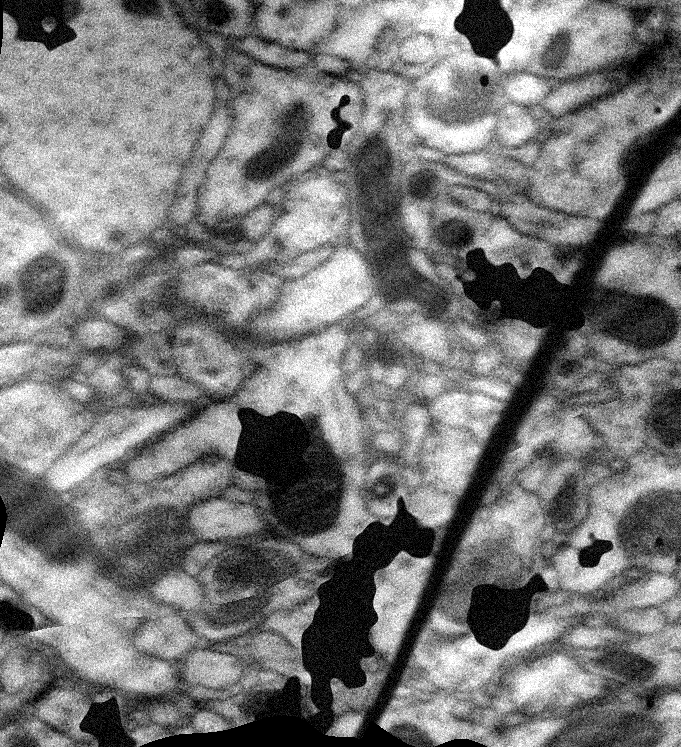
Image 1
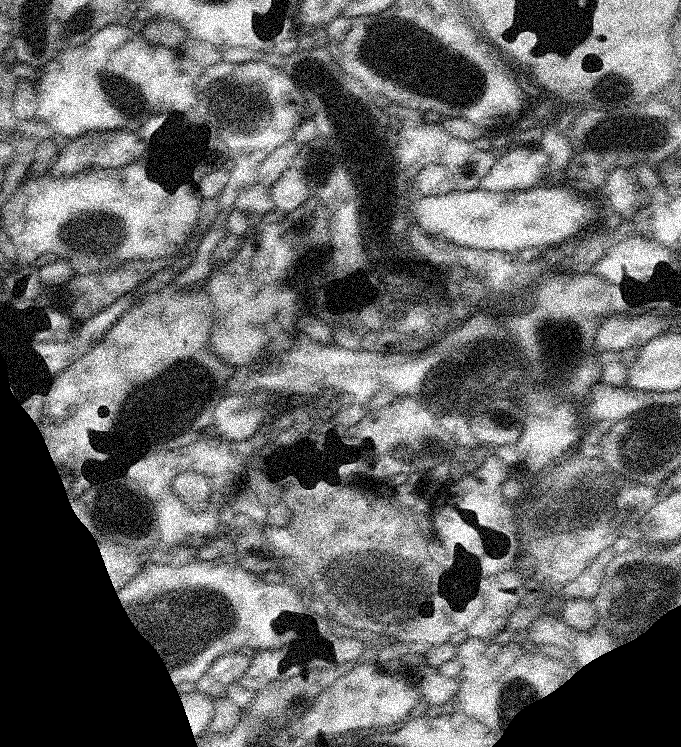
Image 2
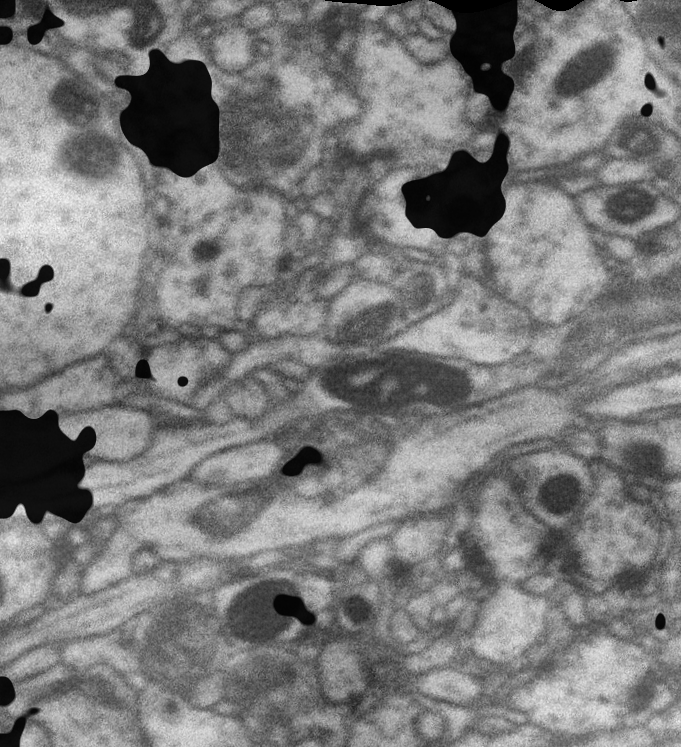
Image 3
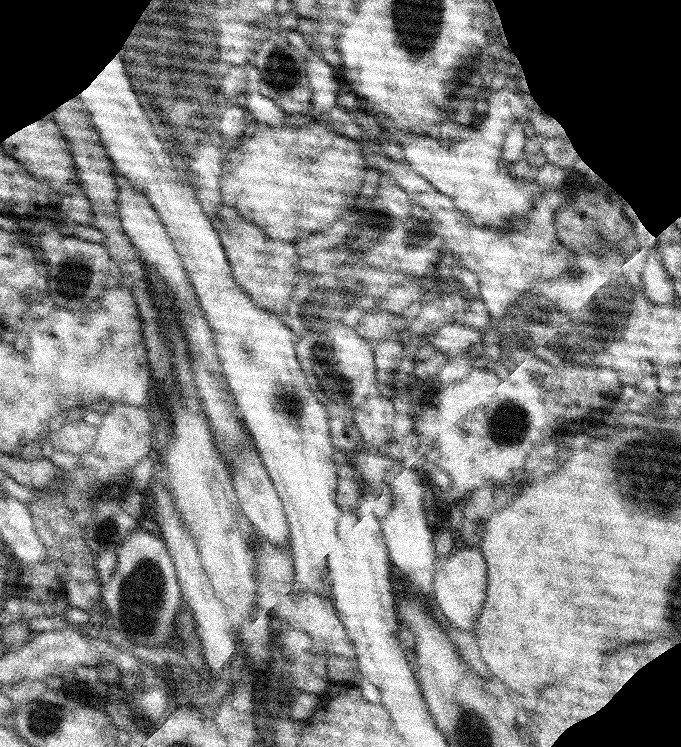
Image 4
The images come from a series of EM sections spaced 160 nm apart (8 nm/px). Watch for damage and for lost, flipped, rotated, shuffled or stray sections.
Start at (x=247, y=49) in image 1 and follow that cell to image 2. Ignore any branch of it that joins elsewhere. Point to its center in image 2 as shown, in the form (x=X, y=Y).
(x=376, y=3)

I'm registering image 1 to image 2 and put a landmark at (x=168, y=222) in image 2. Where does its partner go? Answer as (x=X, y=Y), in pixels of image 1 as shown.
(x=592, y=177)

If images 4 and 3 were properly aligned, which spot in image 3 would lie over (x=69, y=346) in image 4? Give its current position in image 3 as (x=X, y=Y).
(x=521, y=532)

